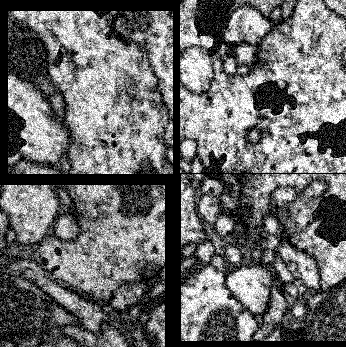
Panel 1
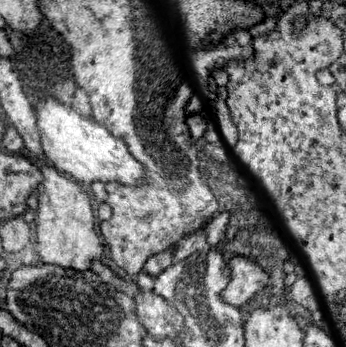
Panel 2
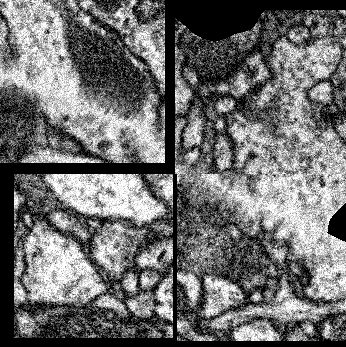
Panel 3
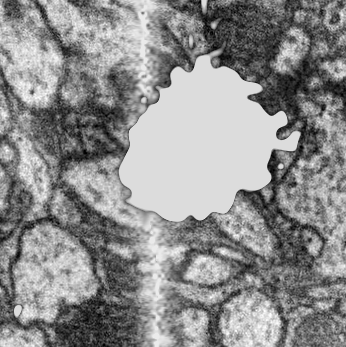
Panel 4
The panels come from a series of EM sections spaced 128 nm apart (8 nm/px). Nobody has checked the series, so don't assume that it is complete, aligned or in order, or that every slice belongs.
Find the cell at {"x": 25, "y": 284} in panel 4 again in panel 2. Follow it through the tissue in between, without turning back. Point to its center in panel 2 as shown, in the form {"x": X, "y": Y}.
{"x": 66, "y": 237}

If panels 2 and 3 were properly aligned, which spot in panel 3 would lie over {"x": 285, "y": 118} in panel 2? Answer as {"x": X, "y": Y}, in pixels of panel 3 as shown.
{"x": 284, "y": 130}

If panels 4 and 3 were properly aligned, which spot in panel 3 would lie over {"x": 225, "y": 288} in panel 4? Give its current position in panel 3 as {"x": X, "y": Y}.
{"x": 224, "y": 312}

